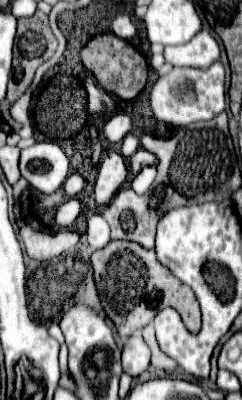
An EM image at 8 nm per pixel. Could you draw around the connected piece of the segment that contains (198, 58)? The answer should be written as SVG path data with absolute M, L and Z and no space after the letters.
M200 30L200 34L182 46L166 46L164 58L172 66L204 68L220 58L220 46L210 32Z

